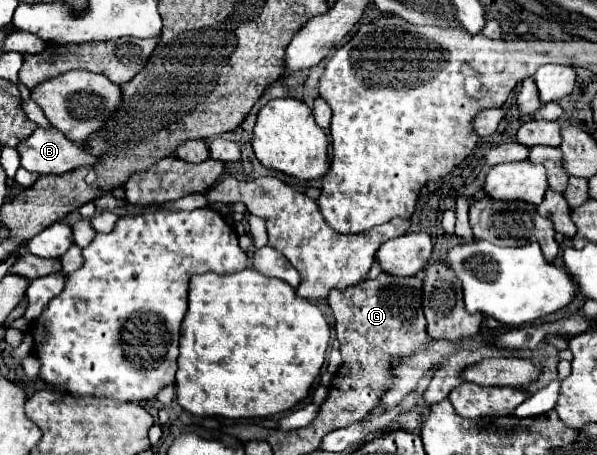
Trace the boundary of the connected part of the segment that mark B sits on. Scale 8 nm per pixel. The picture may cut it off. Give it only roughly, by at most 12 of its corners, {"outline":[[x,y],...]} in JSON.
{"outline":[[57,129],[17,147],[21,167],[63,175],[99,159]]}

